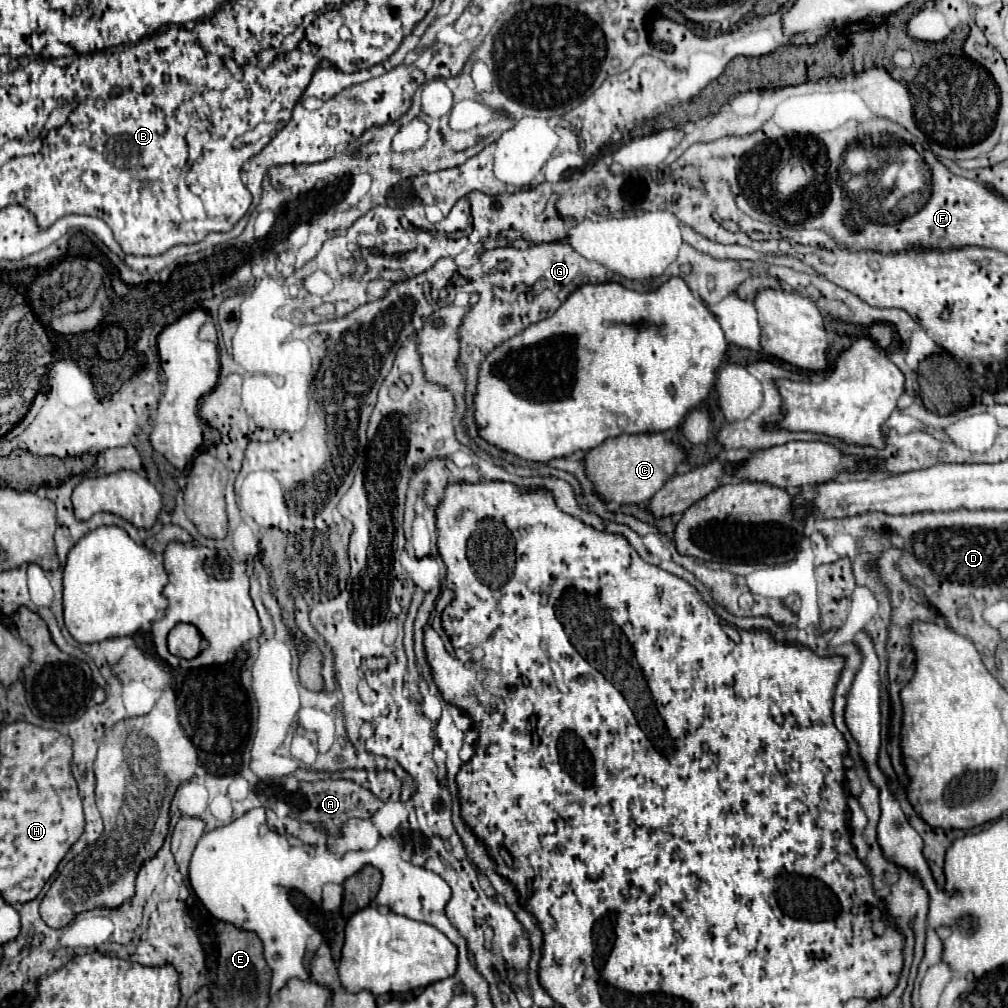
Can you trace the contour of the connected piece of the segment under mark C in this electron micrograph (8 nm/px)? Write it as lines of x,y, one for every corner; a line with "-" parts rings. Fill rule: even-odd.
662,433
620,435
616,439
606,439
598,447
590,449
584,455
584,471
592,481
596,495
606,503
646,503
664,485
664,481
674,475
684,457
684,449
666,441

